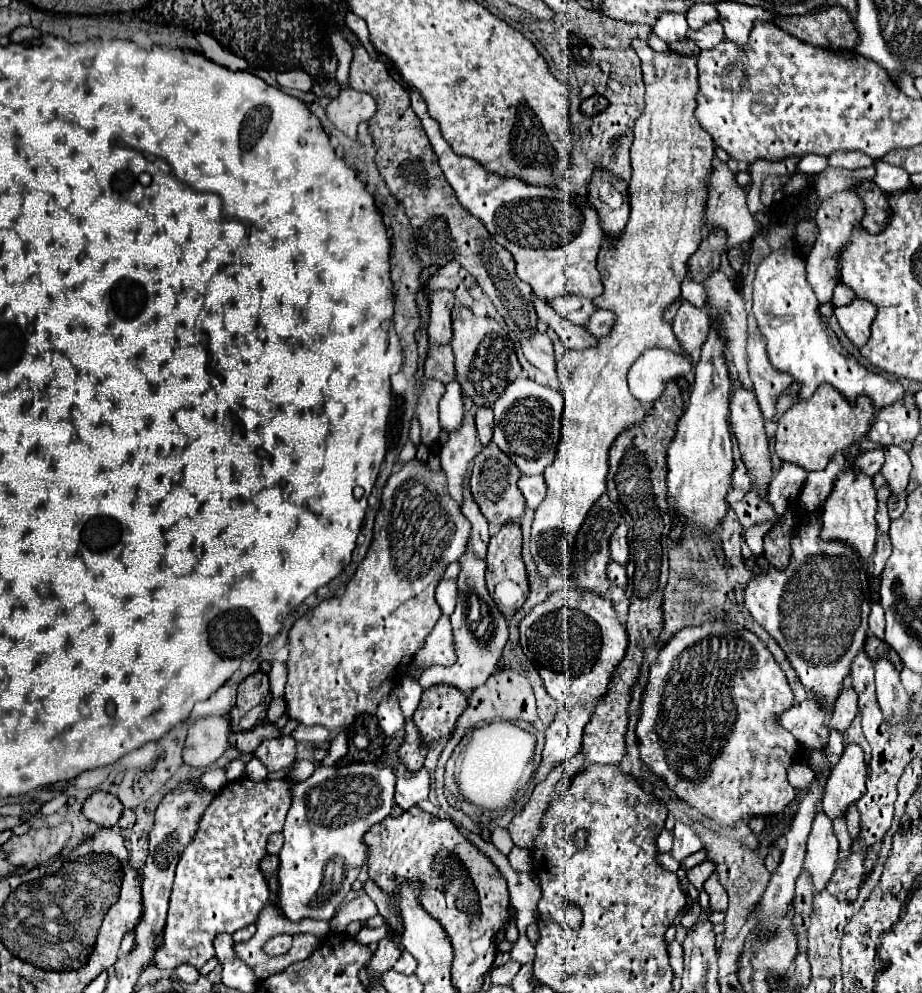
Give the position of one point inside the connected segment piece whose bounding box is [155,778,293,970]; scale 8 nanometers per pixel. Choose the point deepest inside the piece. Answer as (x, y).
(218, 887)

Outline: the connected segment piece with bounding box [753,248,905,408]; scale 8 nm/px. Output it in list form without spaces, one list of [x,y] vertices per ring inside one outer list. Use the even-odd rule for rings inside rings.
[[[781,248],[769,254],[757,268],[753,290],[753,314],[767,340],[769,360],[777,370],[787,372],[801,382],[801,398],[809,398],[819,384],[835,386],[849,400],[865,394],[873,400],[875,408],[895,404],[903,398],[905,390],[899,382],[869,372],[839,344],[835,332],[829,330],[827,320],[817,312],[819,302],[805,278],[805,260],[797,256],[795,250]]]

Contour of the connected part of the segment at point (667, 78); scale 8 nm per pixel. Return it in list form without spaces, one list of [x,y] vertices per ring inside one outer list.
[[[635,38],[631,42],[633,50],[641,60],[643,82],[645,82],[645,108],[643,114],[635,122],[635,142],[631,146],[631,164],[633,174],[629,180],[629,222],[619,240],[613,244],[603,242],[597,268],[603,282],[603,294],[593,300],[595,308],[609,310],[615,314],[615,324],[611,332],[597,340],[595,346],[583,350],[567,350],[565,356],[557,364],[559,372],[559,392],[565,398],[563,410],[563,428],[561,428],[561,444],[557,450],[555,462],[545,468],[545,486],[547,496],[543,504],[535,510],[535,522],[531,532],[531,554],[537,560],[537,570],[543,576],[553,574],[567,574],[569,572],[569,556],[571,544],[575,534],[579,532],[585,514],[595,504],[595,500],[605,494],[605,476],[609,470],[607,452],[625,428],[637,424],[647,414],[645,406],[629,392],[627,386],[627,372],[631,364],[645,352],[647,348],[665,346],[673,352],[685,354],[679,346],[672,326],[663,318],[663,312],[669,304],[681,296],[681,282],[685,278],[685,268],[689,256],[699,248],[703,240],[703,226],[705,226],[705,200],[707,200],[707,184],[705,178],[711,174],[715,144],[711,136],[701,128],[695,118],[695,94],[697,86],[697,58],[685,56],[679,52],[657,52],[647,42]]]

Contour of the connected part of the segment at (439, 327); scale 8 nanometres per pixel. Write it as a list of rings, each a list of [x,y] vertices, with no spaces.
[[[447,290],[433,292],[433,296],[431,296],[431,318],[429,318],[429,326],[427,326],[429,344],[435,344],[435,346],[449,344],[449,340],[453,336],[453,328],[451,328],[453,306],[455,306],[453,292],[447,292]]]

